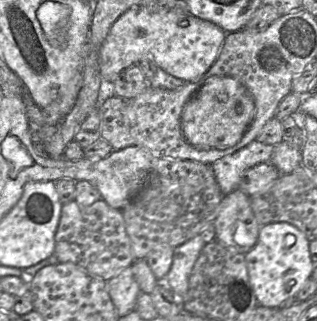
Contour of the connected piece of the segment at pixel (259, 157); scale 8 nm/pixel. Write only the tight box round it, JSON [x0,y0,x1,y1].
[212,140,273,195]

